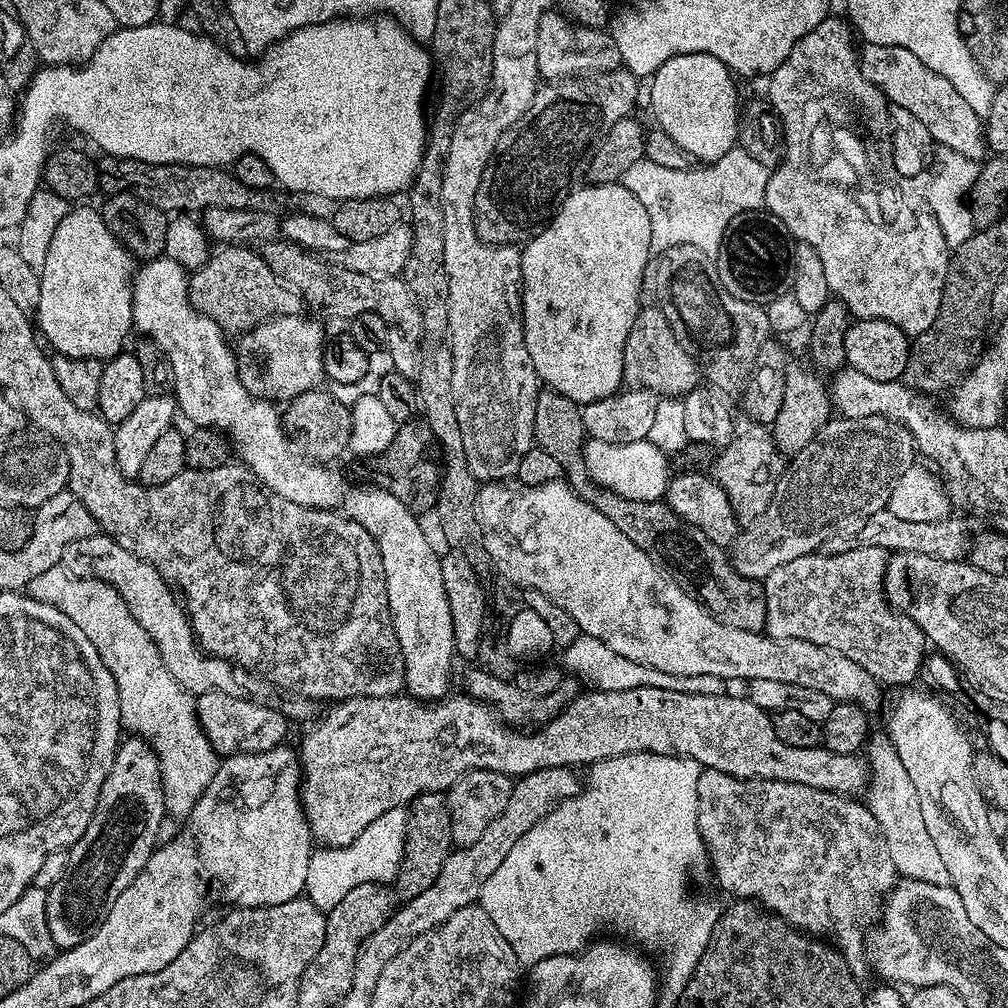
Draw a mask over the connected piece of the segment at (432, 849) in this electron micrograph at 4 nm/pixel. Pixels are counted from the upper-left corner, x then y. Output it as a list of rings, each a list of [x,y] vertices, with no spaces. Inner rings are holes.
[[[423,792],[407,805],[408,821],[404,850],[398,860],[394,892],[401,901],[414,899],[422,890],[434,886],[434,878],[442,874],[442,866],[448,855],[454,850],[452,827],[450,826],[450,806],[448,797],[442,792]]]

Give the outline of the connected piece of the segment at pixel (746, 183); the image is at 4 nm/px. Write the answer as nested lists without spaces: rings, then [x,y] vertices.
[[[737,146],[707,166],[689,166],[682,170],[670,170],[645,158],[626,170],[622,183],[646,206],[646,214],[650,214],[653,249],[685,244],[698,246],[702,254],[714,258],[732,219],[743,212],[764,208],[769,171],[762,162],[750,158],[746,150]]]

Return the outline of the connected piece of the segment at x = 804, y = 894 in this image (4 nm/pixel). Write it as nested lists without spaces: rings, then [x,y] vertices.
[[[706,768],[701,771],[700,777],[698,778],[698,826],[700,827],[700,836],[704,839],[704,847],[708,852],[712,851],[712,864],[716,867],[716,880],[725,888],[728,892],[733,892],[733,897],[743,898],[746,900],[753,901],[768,909],[769,913],[773,916],[780,917],[781,920],[787,922],[787,924],[793,924],[795,928],[800,929],[802,932],[809,934],[824,934],[820,932],[836,932],[838,941],[838,947],[844,954],[844,960],[848,964],[848,968],[851,970],[852,975],[860,978],[863,977],[864,971],[869,971],[870,964],[866,959],[866,952],[864,956],[864,927],[870,925],[875,919],[876,921],[881,917],[882,914],[882,901],[887,897],[888,893],[896,887],[898,883],[898,873],[894,866],[894,858],[890,858],[890,849],[886,847],[886,838],[882,834],[879,822],[874,818],[871,808],[868,807],[867,803],[861,802],[860,804],[856,798],[849,798],[840,795],[839,792],[827,792],[826,790],[818,790],[814,786],[806,786],[805,784],[799,784],[798,782],[782,782],[781,780],[740,780],[736,776],[730,774],[722,774],[718,770],[713,768]]]

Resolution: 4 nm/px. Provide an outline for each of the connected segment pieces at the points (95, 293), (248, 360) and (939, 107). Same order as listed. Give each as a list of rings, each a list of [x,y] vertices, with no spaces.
[[[84,206],[69,207],[66,218],[54,230],[46,266],[38,272],[40,303],[36,305],[34,320],[39,335],[52,343],[53,353],[107,362],[125,351],[127,344],[124,343],[134,332],[134,257],[114,238],[97,209],[95,212],[92,208],[80,207]]]
[[[303,315],[295,316],[273,316],[271,320],[266,320],[262,324],[250,329],[239,337],[240,341],[235,341],[234,351],[236,354],[236,369],[240,375],[242,386],[251,396],[262,400],[273,402],[287,402],[303,392],[313,391],[316,384],[324,376],[324,332],[316,324],[311,324],[308,320],[303,320]]]
[[[865,43],[858,52],[860,72],[871,84],[879,88],[889,104],[902,106],[902,110],[910,110],[922,126],[931,134],[933,141],[941,147],[954,150],[974,161],[985,155],[984,125],[981,117],[970,110],[962,94],[942,78],[942,74],[934,74],[930,66],[926,66],[910,50],[902,50],[902,46],[882,46]]]

